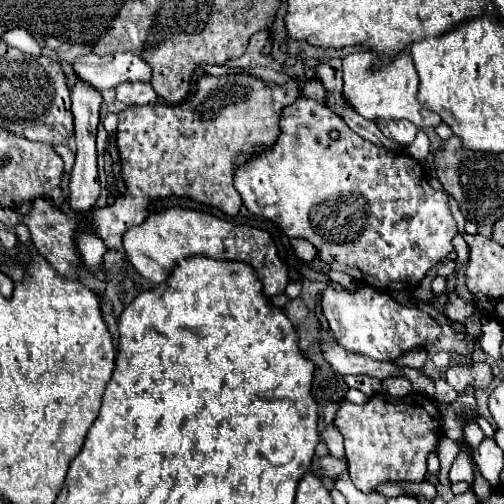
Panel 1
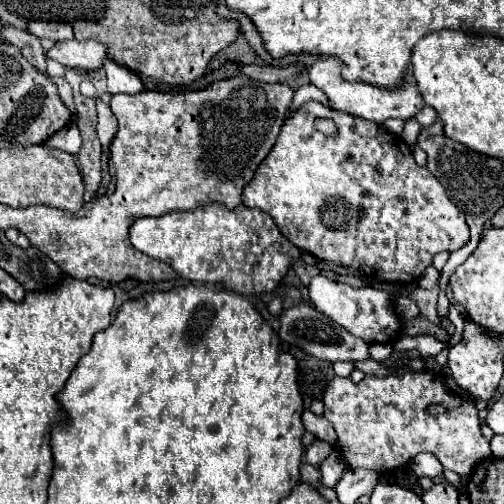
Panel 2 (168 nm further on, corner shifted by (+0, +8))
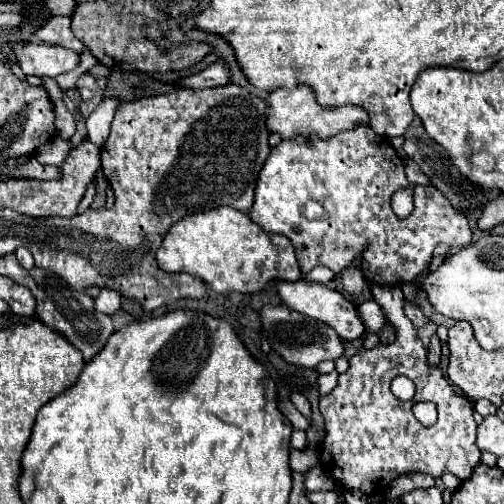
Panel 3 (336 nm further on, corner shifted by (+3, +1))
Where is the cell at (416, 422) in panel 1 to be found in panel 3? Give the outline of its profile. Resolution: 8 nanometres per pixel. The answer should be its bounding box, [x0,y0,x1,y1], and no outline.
[319,285,481,495]

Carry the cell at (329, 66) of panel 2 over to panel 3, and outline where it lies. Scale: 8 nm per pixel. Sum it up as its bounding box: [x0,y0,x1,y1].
[265,85,369,141]

